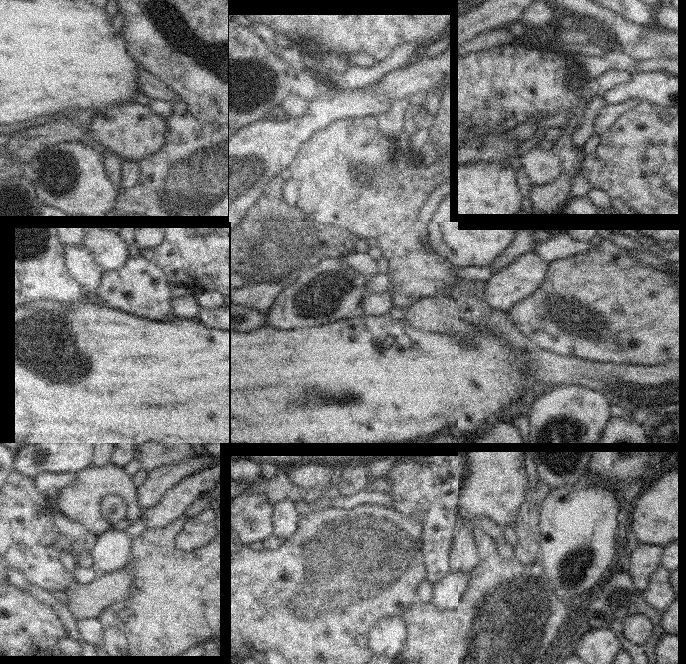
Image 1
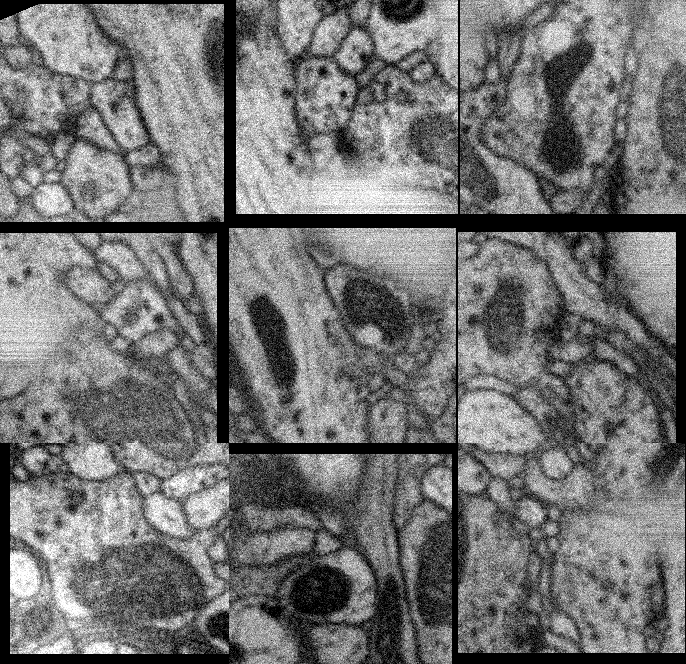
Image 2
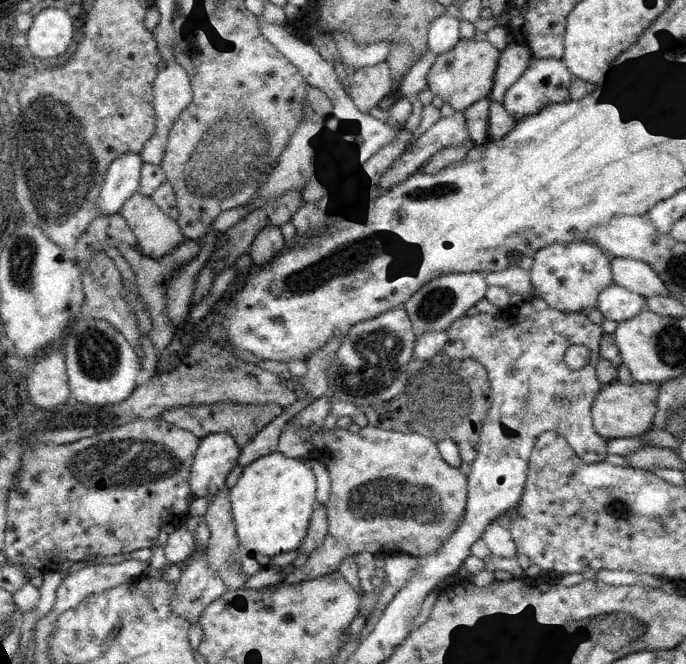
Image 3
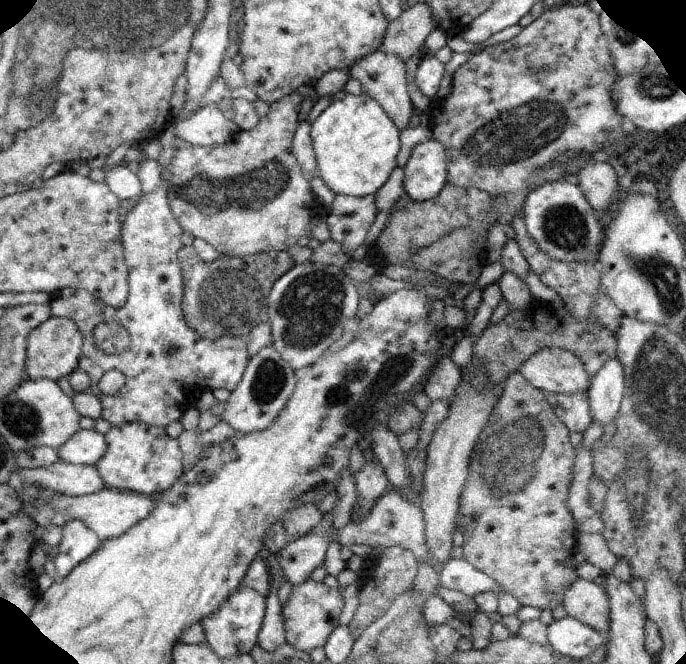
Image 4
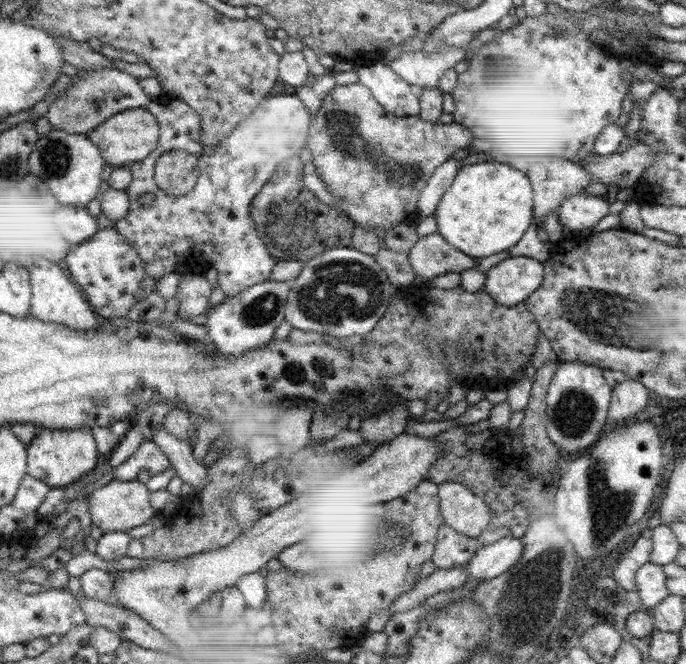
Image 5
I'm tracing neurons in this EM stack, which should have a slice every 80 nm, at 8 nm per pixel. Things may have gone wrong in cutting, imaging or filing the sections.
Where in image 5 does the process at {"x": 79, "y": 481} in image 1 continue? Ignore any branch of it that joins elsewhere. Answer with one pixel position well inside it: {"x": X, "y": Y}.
{"x": 122, "y": 506}

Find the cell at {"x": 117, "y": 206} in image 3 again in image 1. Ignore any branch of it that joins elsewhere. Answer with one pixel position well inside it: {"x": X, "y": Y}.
{"x": 455, "y": 591}

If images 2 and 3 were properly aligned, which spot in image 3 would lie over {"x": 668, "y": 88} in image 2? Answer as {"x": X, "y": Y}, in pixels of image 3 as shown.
{"x": 619, "y": 621}

